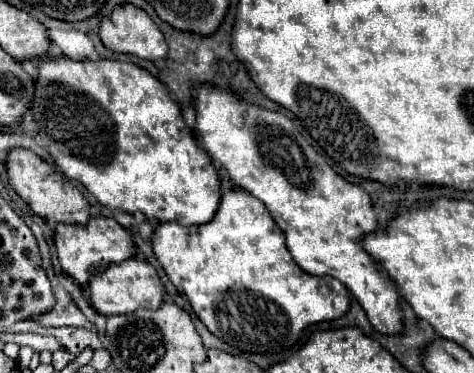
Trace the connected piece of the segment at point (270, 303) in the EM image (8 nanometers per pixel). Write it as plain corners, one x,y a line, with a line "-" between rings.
232,188
232,190
226,190
222,192
222,198
220,198
220,206
218,206
218,212
216,216
206,222
206,224
200,224
200,226
180,226
176,222
170,222
170,224
158,224
152,232
152,238
150,238
150,244
152,244
152,250
160,262
160,266
164,268
164,272
168,274
170,282
176,286
176,290
186,296
186,300
190,302
194,314
200,318
200,322
214,334
218,336
220,340
224,340
226,344
242,350
242,352
260,352
260,354
274,354
274,352
282,352
282,350
288,350
292,348
302,330
308,326
308,324
314,324
314,322
322,322
322,320
332,320
332,318
340,318
346,310
348,310
348,304
350,304
350,296
348,296
348,290
342,282
338,282
336,278
332,276
310,276
306,274
302,268
296,266
296,262
290,258
290,252
286,248
286,242
284,242
284,232
274,224
274,220
270,218
266,206
250,196
246,190
242,188

